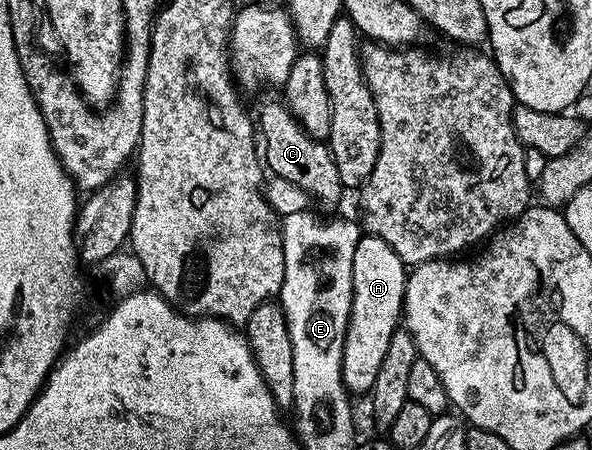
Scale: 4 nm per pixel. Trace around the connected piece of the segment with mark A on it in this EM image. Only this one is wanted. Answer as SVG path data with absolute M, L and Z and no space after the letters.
M363 235L353 253L353 305L350 309L350 323L347 326L346 341L343 346L342 379L350 394L368 394L381 369L382 358L389 349L390 338L397 330L402 318L407 267L392 251L392 247L375 236Z

